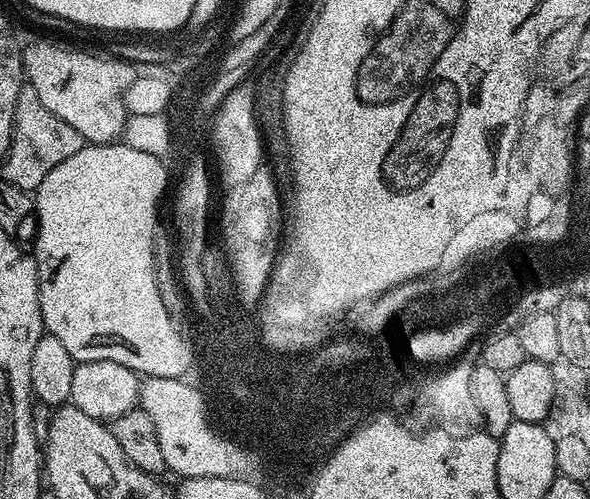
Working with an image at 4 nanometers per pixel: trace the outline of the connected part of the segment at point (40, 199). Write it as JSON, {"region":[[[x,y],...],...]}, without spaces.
{"region":[[[108,143],[97,145],[84,144],[77,155],[65,159],[58,167],[53,167],[49,175],[45,175],[45,183],[37,190],[33,197],[33,213],[39,216],[39,234],[35,237],[33,256],[39,272],[39,302],[43,316],[43,328],[50,336],[55,337],[65,346],[65,351],[73,355],[78,362],[91,360],[109,360],[121,363],[122,366],[131,368],[135,374],[149,377],[177,377],[182,378],[191,369],[191,345],[179,334],[180,326],[165,311],[165,303],[157,291],[157,275],[155,274],[155,235],[159,221],[159,200],[167,189],[167,169],[164,162],[153,155],[145,155],[145,151],[137,151],[137,147],[129,147],[125,143]]]}

